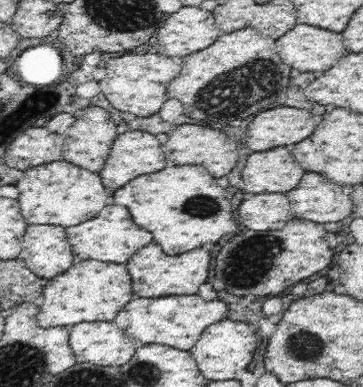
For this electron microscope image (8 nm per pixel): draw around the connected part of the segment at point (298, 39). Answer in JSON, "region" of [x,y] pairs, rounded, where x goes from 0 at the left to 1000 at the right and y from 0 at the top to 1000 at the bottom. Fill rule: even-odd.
{"region":[[[818,62],[760,101],[760,129],[788,168],[824,186],[901,183],[917,152],[950,142],[945,96],[857,65]]]}

